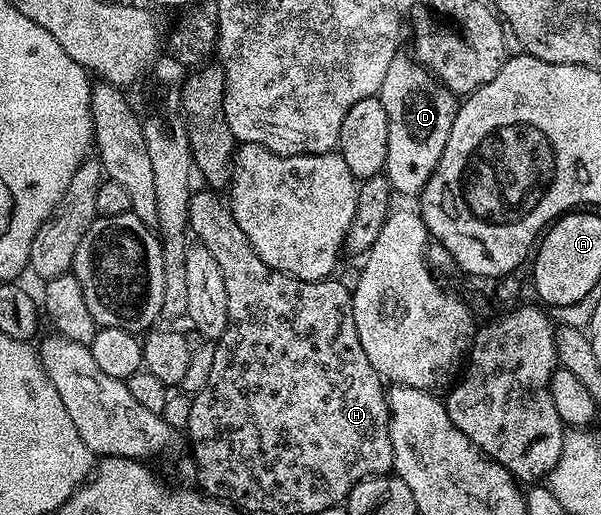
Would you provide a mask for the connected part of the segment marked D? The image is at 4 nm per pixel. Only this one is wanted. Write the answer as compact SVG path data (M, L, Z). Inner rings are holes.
M400 53L385 72L377 98L385 105L385 118L389 120L385 178L396 196L418 197L437 169L441 153L445 153L445 141L449 141L449 129L453 129L455 120L457 97L410 54Z

